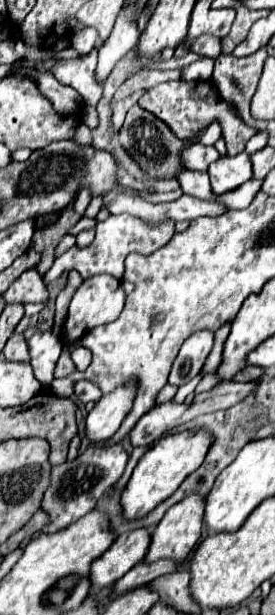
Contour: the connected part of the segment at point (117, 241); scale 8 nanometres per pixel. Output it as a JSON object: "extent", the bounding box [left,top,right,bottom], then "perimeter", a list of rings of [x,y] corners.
{"extent":[43,213,175,285],"perimeter":[[[123,213],[123,215],[109,215],[105,221],[97,223],[95,241],[91,245],[87,245],[85,249],[79,249],[75,245],[67,253],[63,253],[61,257],[55,259],[53,267],[43,275],[43,283],[45,285],[51,283],[63,271],[71,271],[71,269],[77,269],[83,279],[91,279],[91,277],[101,275],[101,273],[109,273],[109,275],[113,275],[113,277],[119,279],[123,275],[123,259],[125,259],[125,255],[129,255],[131,251],[141,251],[141,253],[153,253],[153,251],[157,251],[175,233],[173,225],[175,223],[161,223],[159,227],[147,227],[141,219],[137,219],[133,215],[127,215],[127,213]]]}

